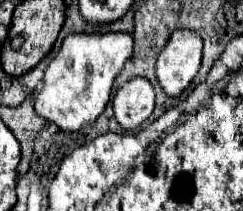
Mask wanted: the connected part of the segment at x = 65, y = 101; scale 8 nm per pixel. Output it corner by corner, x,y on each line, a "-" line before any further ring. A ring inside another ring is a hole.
107,33
107,35
67,35
61,51
49,63
43,77
43,91
35,97
35,111
43,119
55,123
61,131
79,131
83,125
93,123
105,109
111,99
111,89
115,77
125,67
125,63
133,57
133,35
131,33

